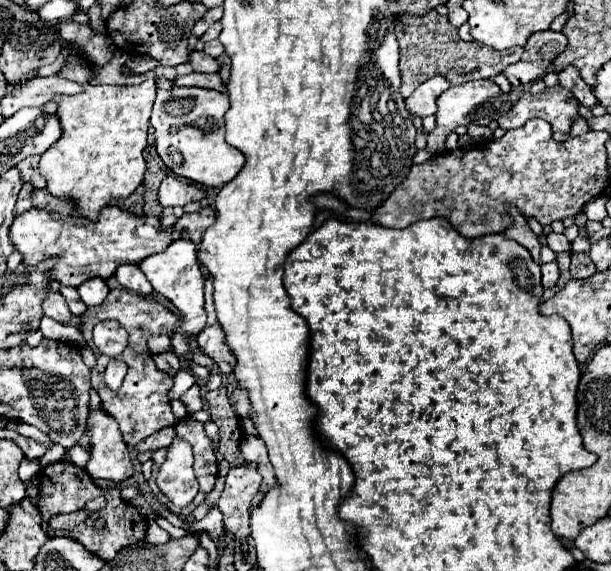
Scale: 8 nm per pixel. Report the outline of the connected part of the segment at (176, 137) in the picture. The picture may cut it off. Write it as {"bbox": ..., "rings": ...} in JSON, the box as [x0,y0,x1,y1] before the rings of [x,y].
{"bbox":[151,87,245,187],"rings":[[[171,87],[171,99],[167,91],[157,91],[157,101],[151,115],[155,129],[155,149],[163,163],[179,177],[187,177],[205,187],[221,187],[235,179],[243,169],[245,155],[225,141],[225,113],[229,109],[229,97],[211,89],[197,87]]]}

